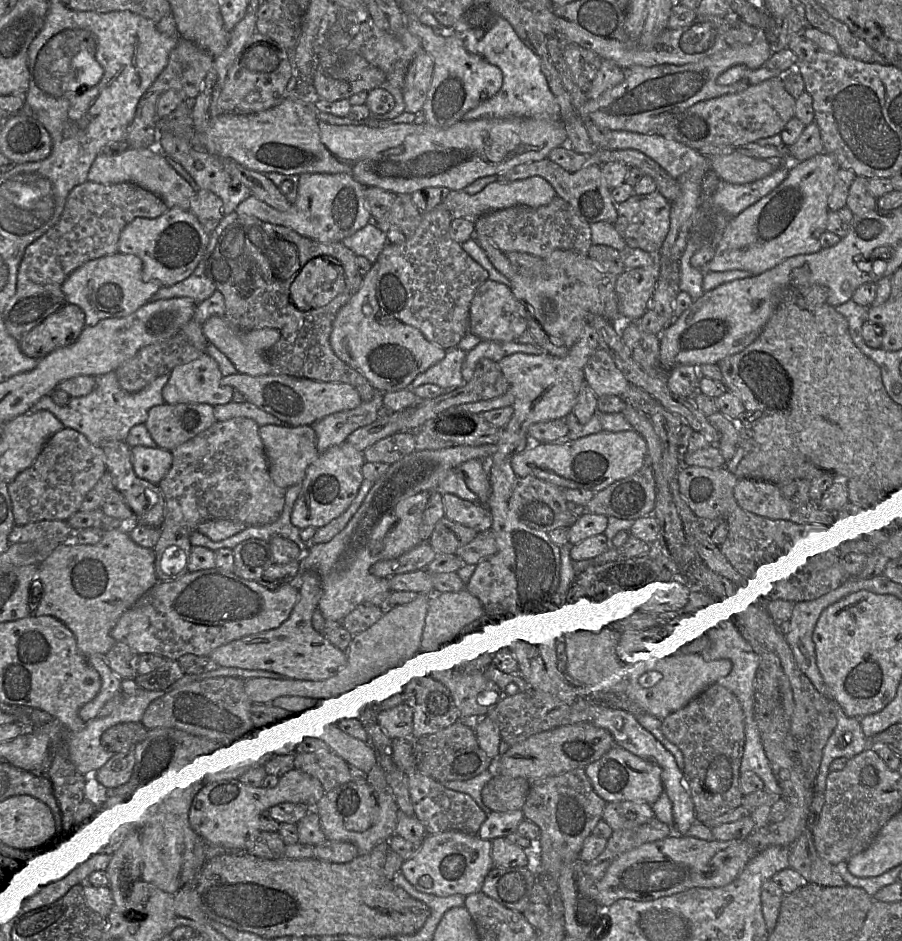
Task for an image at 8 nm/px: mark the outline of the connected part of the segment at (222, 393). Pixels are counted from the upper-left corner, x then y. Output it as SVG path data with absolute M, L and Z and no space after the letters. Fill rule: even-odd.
M203 354L170 372L162 389L164 404L229 404L235 389L222 385L222 378L216 361Z

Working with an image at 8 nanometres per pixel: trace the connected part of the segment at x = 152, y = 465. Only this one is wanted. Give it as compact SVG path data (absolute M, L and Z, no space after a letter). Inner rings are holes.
M131 447L131 460L136 475L152 484L158 485L171 468L172 453L158 447Z

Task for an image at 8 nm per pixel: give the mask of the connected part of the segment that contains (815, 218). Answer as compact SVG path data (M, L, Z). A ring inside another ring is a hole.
M826 152L792 163L781 184L731 218L706 271L746 270L759 275L790 257L822 249L820 237L827 231L828 201L841 167L836 158Z

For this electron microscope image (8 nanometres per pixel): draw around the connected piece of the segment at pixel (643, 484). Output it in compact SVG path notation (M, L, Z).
M647 444L647 454L642 467L633 475L616 481L605 489L595 493L595 496L588 504L589 513L603 515L607 518L632 520L652 516L657 495L657 484L653 466L653 458L650 455Z

